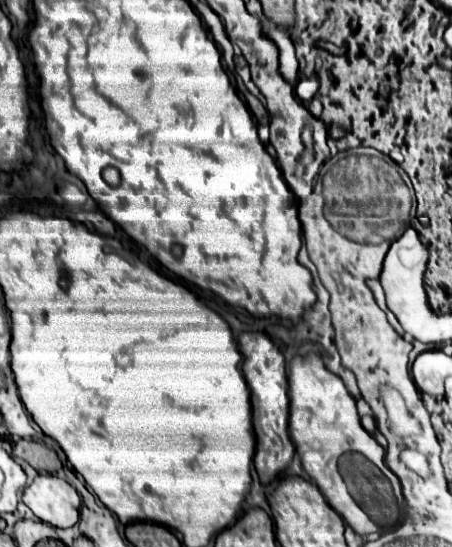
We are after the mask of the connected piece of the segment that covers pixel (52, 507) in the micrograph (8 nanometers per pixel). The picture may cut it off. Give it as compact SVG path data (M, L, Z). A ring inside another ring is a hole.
M38 475L24 489L22 501L40 521L48 525L68 529L78 523L78 509L82 499L72 485L54 475Z

